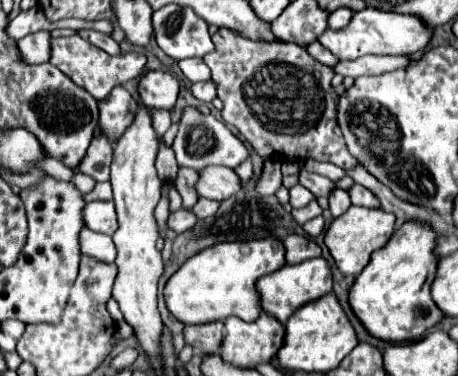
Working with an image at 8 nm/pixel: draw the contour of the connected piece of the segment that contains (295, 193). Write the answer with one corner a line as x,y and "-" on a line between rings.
300,184
290,188
289,194
289,203
293,209
305,207
312,199
315,198
310,191
308,191
305,187
302,187

